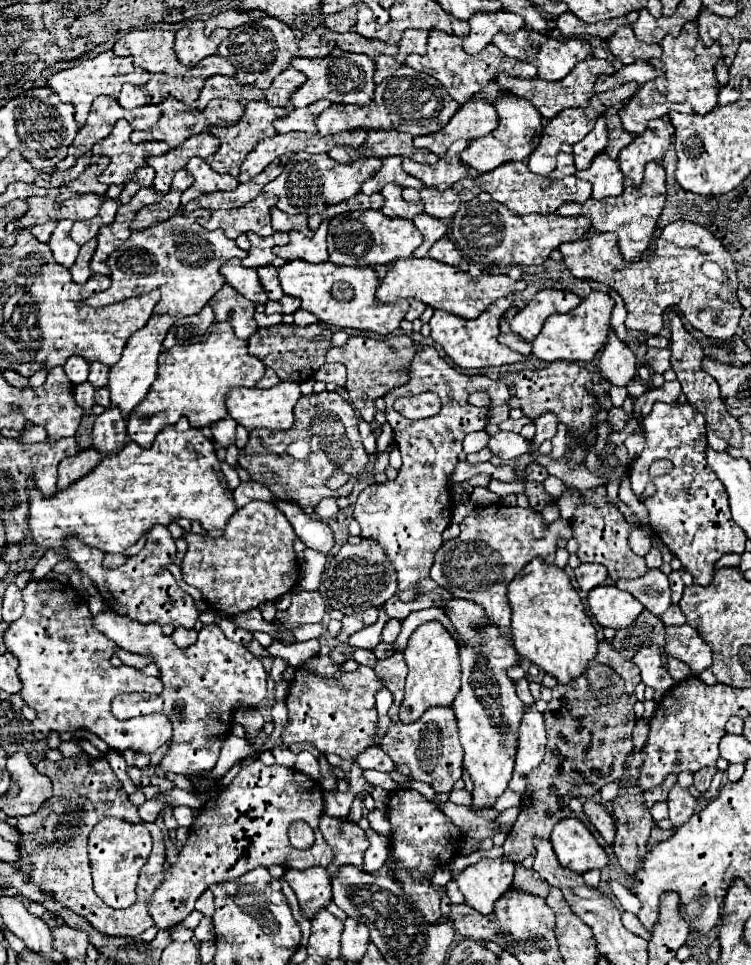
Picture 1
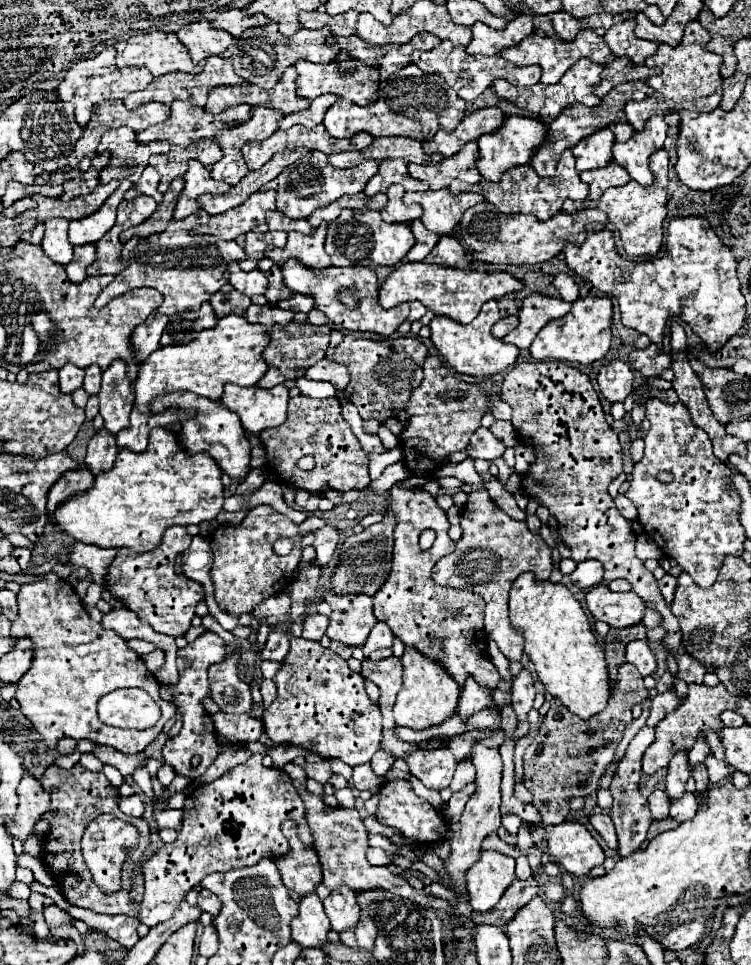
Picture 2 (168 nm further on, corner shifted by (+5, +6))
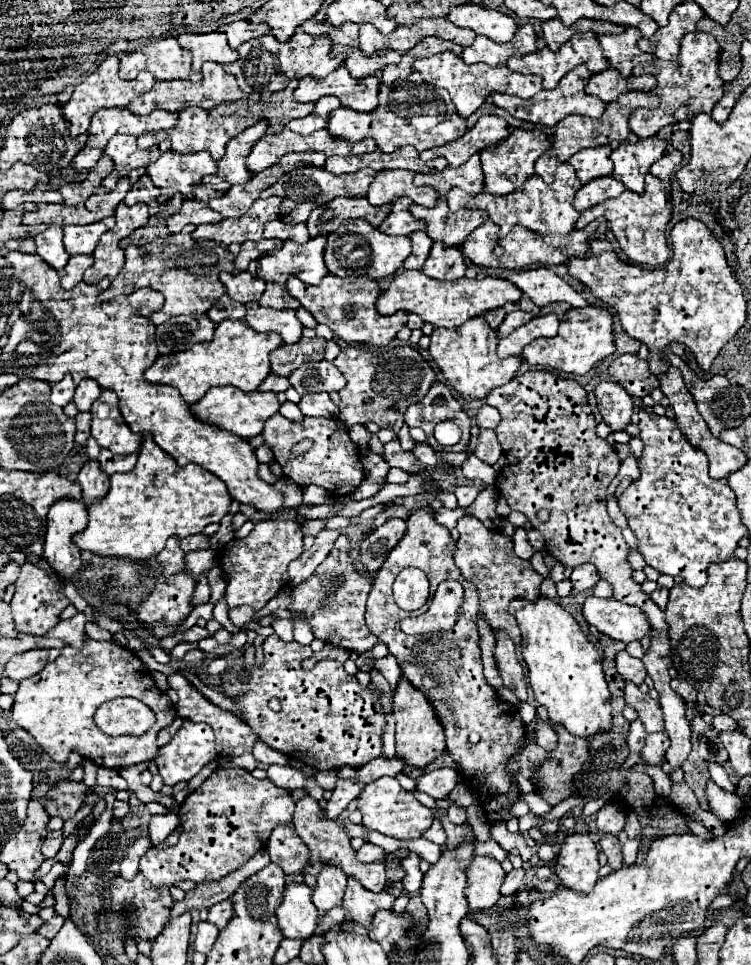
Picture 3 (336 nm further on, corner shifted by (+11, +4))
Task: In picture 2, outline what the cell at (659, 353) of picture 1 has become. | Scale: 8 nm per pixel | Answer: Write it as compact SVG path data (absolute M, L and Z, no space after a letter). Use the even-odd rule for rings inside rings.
M650 344L646 350L632 350L628 356L628 364L638 370L644 378L660 376L666 368L670 368L672 360L668 354L660 354L654 344Z

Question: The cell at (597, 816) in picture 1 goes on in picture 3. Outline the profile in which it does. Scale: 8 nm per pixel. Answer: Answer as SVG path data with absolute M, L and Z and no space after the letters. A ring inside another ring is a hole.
M604 834L600 838L600 848L602 852L608 856L608 864L612 870L618 870L622 866L622 850L620 850L620 842L614 834Z

